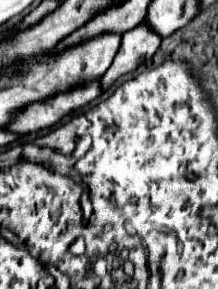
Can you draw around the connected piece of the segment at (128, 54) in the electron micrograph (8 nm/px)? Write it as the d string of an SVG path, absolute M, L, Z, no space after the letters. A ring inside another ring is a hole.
M140 23L134 27L134 31L126 31L126 35L122 35L122 47L114 57L114 63L106 75L102 75L102 89L108 89L120 75L134 71L138 65L148 61L160 47L160 41L162 37L158 37L148 23Z

